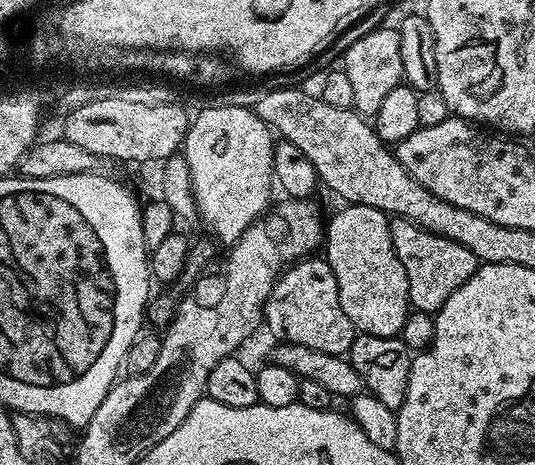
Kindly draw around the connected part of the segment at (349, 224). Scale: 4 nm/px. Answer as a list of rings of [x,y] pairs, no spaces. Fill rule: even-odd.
[[[350,204],[340,207],[340,211],[325,223],[325,258],[333,269],[333,277],[337,277],[341,309],[345,309],[345,317],[349,317],[356,332],[373,337],[402,336],[411,298],[409,277],[405,277],[405,265],[401,265],[401,257],[397,257],[393,249],[391,219],[381,209],[370,208],[369,205]]]

